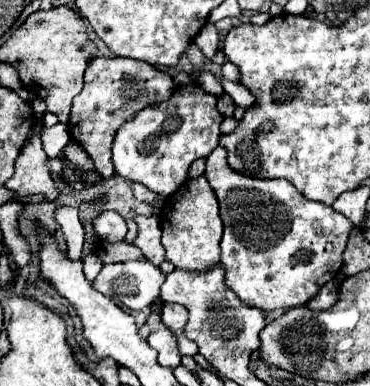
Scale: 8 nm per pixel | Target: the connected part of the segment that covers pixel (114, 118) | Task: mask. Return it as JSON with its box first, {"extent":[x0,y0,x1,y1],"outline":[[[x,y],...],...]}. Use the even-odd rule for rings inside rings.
{"extent":[67,58,173,178],"outline":[[[93,58],[85,70],[85,88],[73,100],[71,118],[67,124],[69,134],[83,148],[87,148],[89,156],[95,162],[95,170],[103,178],[111,178],[111,144],[117,128],[133,118],[135,112],[139,112],[141,108],[165,102],[173,94],[173,90],[173,78],[147,62],[131,58]]]}

